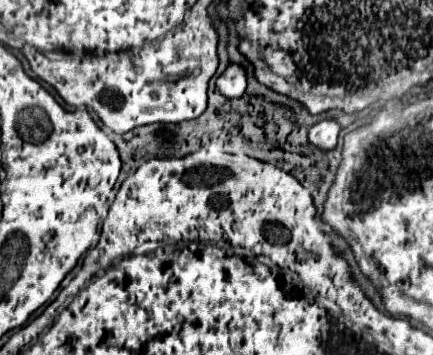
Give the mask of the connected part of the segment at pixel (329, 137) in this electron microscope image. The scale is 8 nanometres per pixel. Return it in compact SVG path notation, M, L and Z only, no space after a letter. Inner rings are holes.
M328 118L328 120L320 120L316 122L310 132L308 132L308 140L322 148L322 150L332 150L338 142L338 132L340 132L340 126L334 118Z

